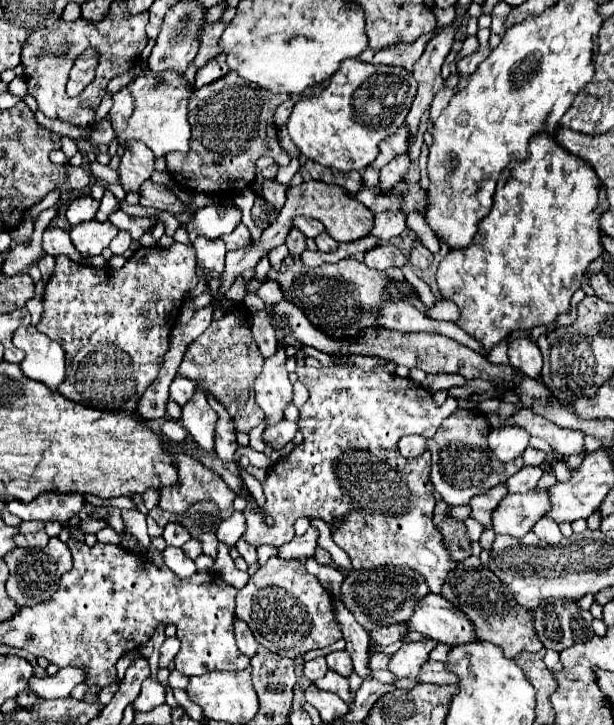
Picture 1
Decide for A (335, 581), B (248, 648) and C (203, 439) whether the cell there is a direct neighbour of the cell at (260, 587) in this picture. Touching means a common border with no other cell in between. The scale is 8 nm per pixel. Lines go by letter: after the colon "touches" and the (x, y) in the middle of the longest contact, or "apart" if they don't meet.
A: touches (319, 581)
B: touches (249, 628)
C: apart

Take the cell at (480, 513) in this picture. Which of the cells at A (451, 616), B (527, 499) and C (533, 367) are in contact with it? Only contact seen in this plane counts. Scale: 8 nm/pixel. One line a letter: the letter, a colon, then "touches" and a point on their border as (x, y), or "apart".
A: apart
B: touches (494, 510)
C: apart

